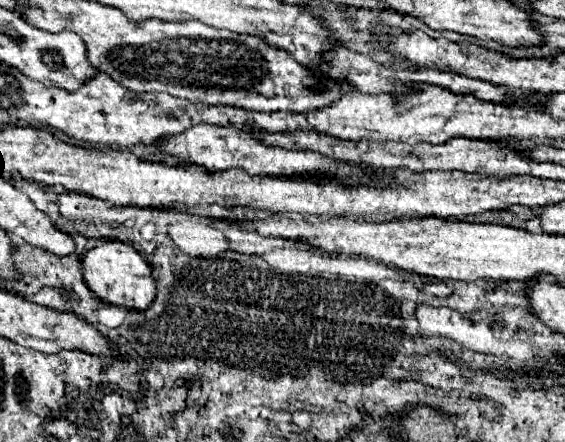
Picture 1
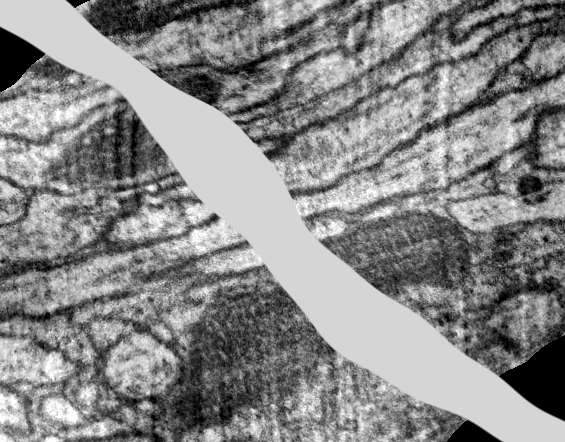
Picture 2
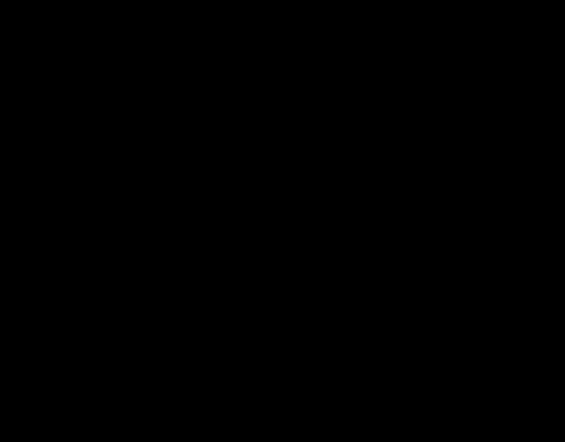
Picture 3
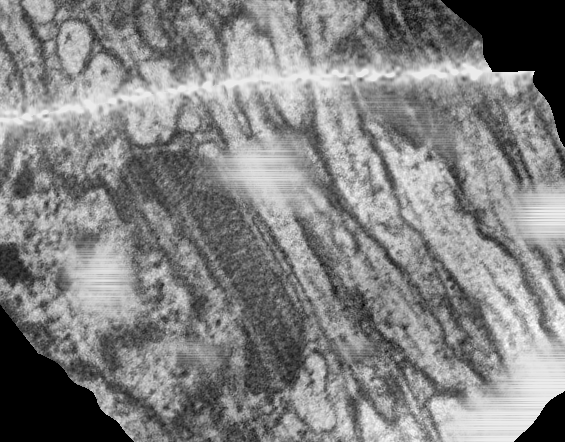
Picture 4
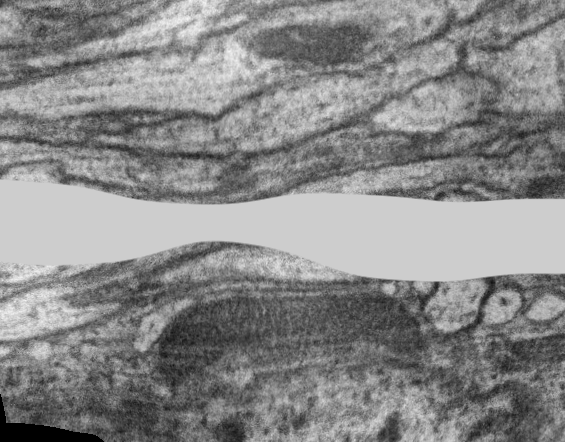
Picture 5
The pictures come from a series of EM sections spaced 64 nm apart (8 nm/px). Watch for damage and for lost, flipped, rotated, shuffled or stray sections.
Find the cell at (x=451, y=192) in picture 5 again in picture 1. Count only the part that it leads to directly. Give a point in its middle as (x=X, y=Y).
(x=115, y=272)

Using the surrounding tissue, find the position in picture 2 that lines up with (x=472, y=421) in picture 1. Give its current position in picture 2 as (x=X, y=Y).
(x=564, y=281)

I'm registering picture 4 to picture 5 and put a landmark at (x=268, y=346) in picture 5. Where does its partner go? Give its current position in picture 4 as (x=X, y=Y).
(x=234, y=283)

